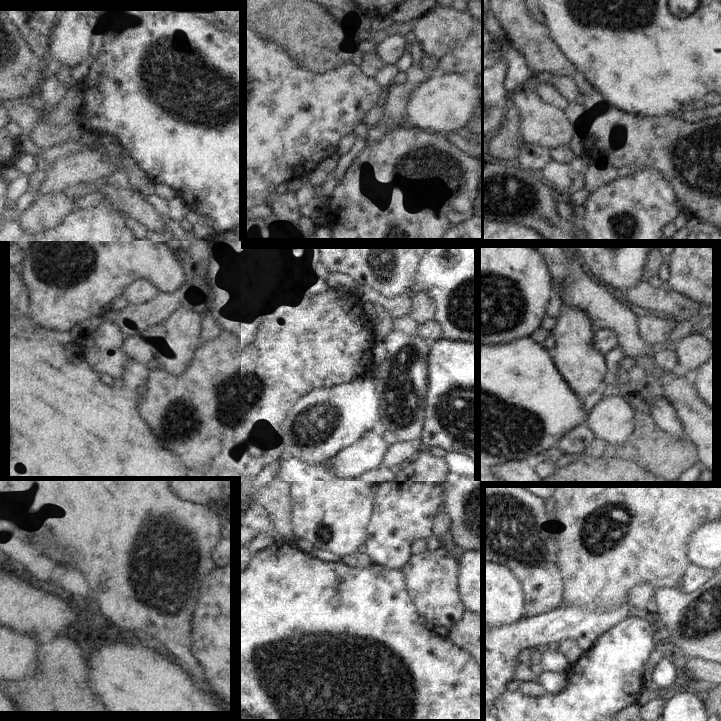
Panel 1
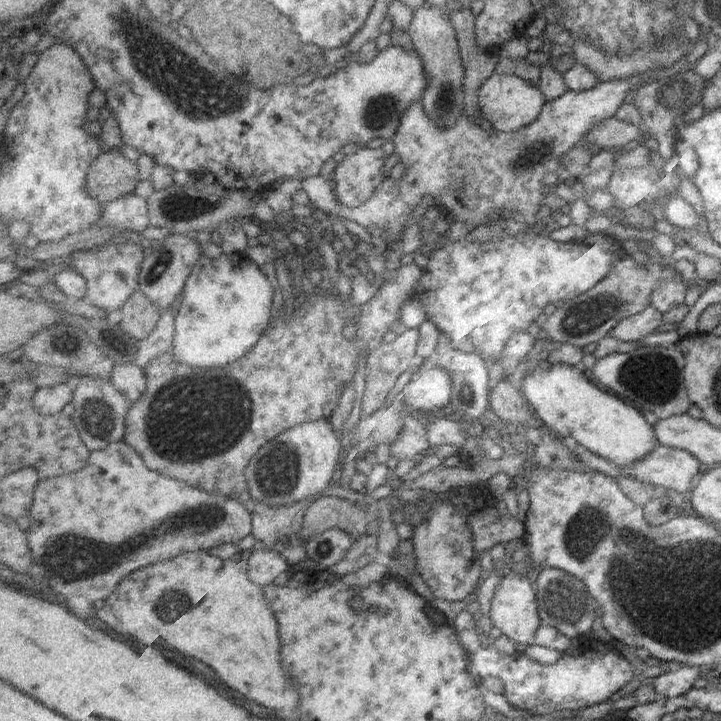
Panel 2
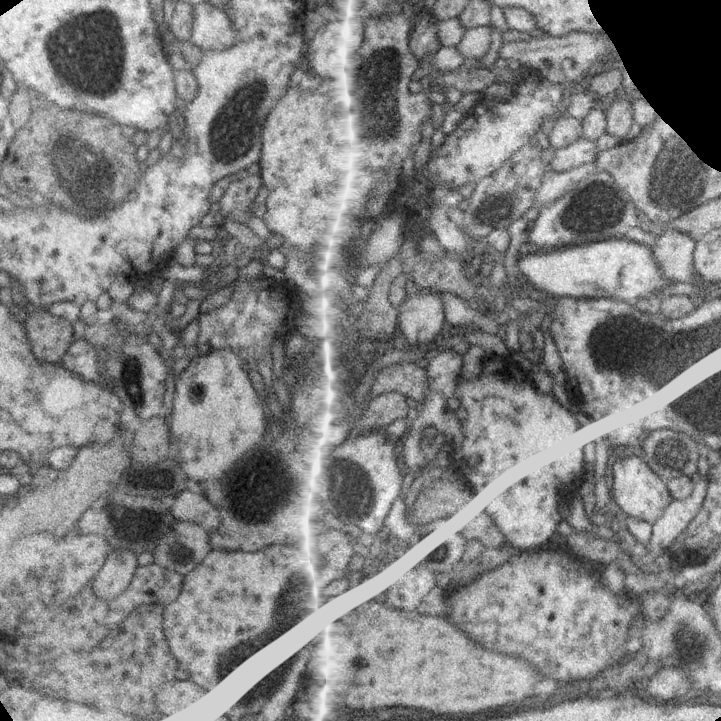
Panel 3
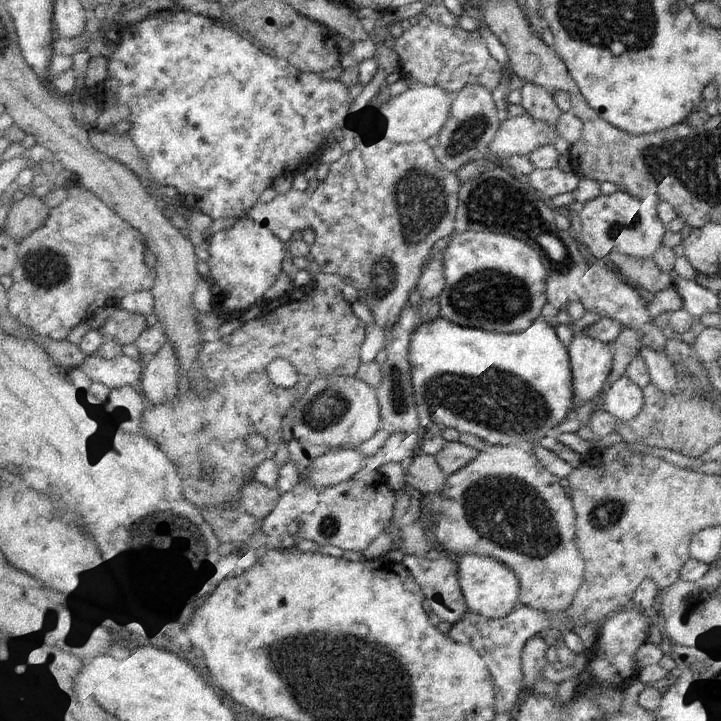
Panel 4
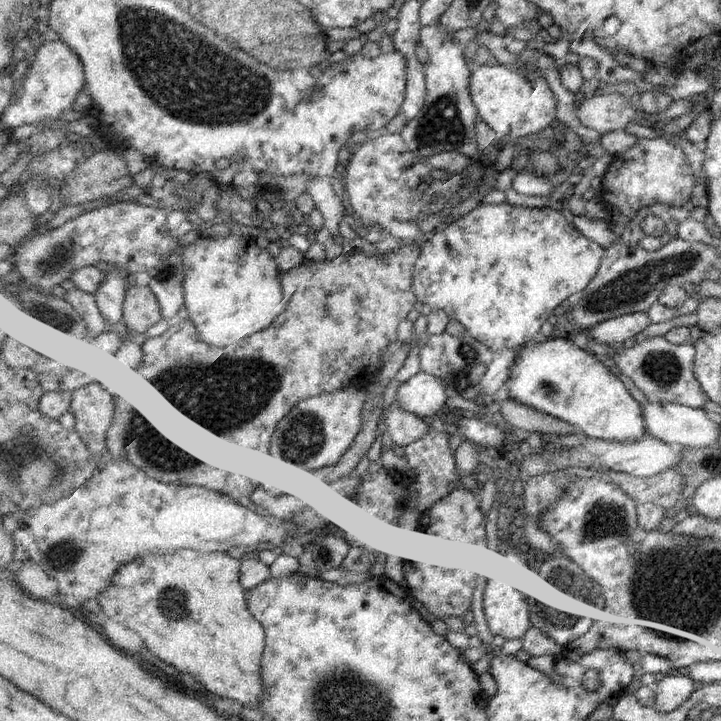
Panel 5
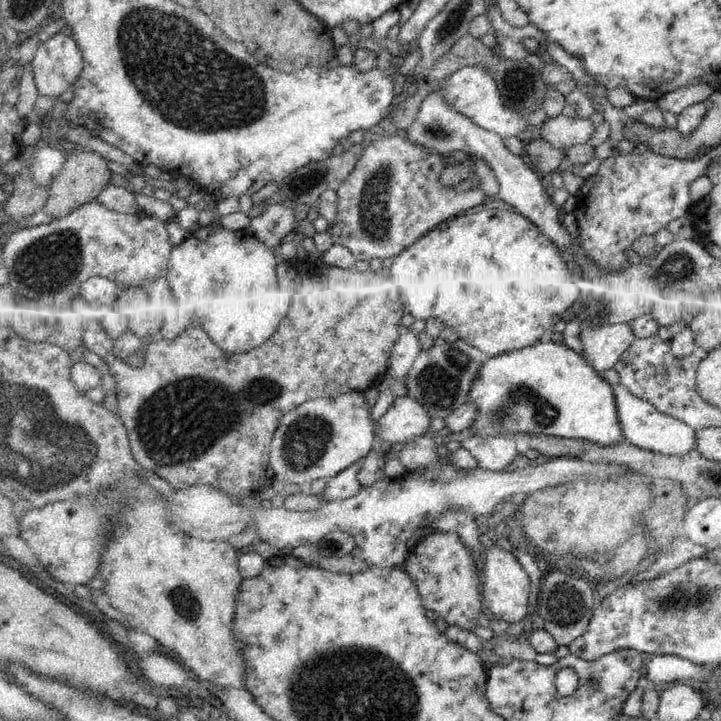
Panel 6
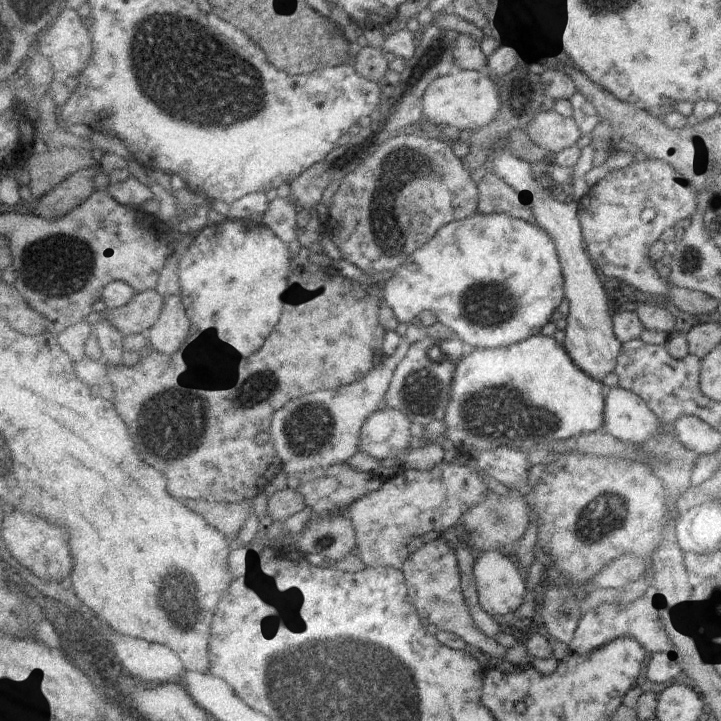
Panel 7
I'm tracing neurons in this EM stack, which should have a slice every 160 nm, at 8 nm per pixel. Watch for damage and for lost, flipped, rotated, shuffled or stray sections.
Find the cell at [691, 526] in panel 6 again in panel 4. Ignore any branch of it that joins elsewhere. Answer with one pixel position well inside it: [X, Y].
[708, 545]

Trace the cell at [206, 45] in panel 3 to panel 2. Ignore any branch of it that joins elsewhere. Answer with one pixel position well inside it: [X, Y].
[435, 37]

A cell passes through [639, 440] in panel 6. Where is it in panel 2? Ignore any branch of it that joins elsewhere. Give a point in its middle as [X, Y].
[712, 447]

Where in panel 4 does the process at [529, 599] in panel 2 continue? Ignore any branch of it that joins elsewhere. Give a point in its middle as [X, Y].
[491, 589]

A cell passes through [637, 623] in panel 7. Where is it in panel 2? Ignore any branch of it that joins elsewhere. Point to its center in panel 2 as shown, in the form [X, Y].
[686, 592]

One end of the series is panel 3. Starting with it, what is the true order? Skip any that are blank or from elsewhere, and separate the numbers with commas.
3, 2, 5, 6, 7, 1, 4

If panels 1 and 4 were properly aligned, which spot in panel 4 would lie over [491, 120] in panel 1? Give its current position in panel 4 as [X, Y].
[482, 128]

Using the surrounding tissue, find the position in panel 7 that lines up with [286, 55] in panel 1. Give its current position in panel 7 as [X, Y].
[280, 58]

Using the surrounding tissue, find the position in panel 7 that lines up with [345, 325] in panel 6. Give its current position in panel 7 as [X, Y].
[339, 325]

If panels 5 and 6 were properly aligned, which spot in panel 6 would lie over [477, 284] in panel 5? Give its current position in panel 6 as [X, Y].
[474, 294]

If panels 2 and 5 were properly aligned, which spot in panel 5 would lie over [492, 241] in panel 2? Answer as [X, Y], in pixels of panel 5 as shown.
[507, 225]

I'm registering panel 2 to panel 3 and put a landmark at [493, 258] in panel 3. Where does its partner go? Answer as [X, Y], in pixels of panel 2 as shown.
[530, 368]

